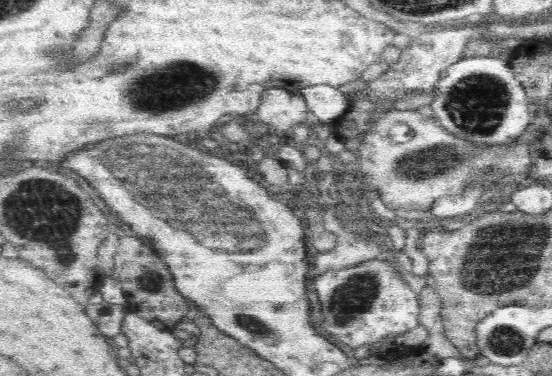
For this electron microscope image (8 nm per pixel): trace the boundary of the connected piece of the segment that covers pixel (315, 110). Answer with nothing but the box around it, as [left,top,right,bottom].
[298,84,350,127]

